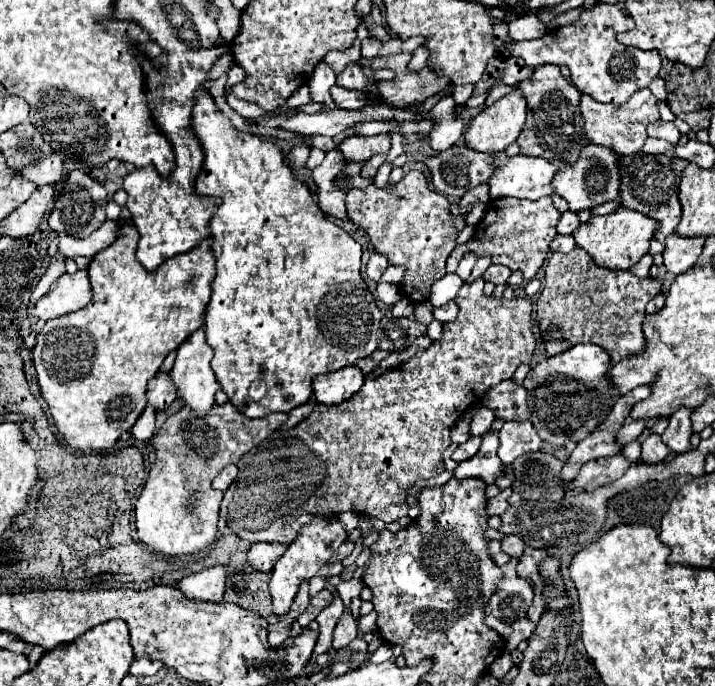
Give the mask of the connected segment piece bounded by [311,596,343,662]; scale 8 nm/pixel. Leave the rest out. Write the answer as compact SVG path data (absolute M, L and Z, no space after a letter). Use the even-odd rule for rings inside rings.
M339 596L333 598L333 604L327 606L325 610L321 610L321 614L317 616L317 622L319 622L319 638L317 638L317 644L315 644L315 650L311 654L311 662L315 662L315 658L323 652L329 652L331 650L331 640L333 640L333 630L335 630L335 624L337 620L341 618L343 614L343 602Z

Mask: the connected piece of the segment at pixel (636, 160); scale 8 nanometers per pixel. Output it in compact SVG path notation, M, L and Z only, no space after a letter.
M631 154L619 156L619 174L621 174L621 188L619 198L625 208L643 212L659 222L655 230L655 238L663 242L679 224L681 220L681 204L677 198L677 188L681 180L681 172L685 170L687 160L679 160L677 156L651 156L651 154Z

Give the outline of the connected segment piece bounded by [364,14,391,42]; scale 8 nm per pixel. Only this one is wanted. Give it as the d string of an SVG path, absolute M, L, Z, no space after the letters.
M368 14L364 18L364 20L367 24L367 28L372 37L377 38L378 40L383 40L383 42L391 38L391 34L387 34L387 30L383 25L377 25L373 22L373 19L370 14Z

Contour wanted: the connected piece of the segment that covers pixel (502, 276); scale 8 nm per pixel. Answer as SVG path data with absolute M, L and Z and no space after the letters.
M493 264L487 268L487 272L483 274L483 280L485 282L493 282L493 284L505 284L507 278L511 276L511 270L509 268L503 268L499 264Z

